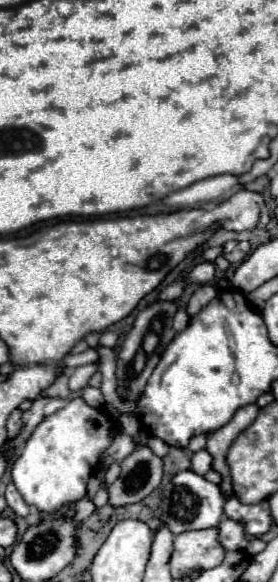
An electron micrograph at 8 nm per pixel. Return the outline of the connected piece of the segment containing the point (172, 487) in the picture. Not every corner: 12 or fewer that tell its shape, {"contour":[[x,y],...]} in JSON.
{"contour":[[196,471],[164,489],[160,523],[170,533],[216,527],[226,497]]}

